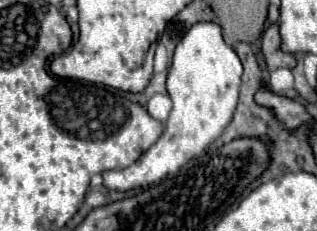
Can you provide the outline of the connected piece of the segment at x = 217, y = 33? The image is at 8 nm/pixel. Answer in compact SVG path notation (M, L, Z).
M214 22L194 24L174 50L174 62L170 66L166 82L174 108L166 122L164 134L132 166L102 172L104 186L110 190L132 190L156 184L168 174L178 172L210 142L214 142L232 120L232 114L238 104L240 78L242 78L242 62L238 54L224 42L222 28Z

